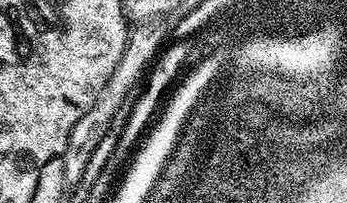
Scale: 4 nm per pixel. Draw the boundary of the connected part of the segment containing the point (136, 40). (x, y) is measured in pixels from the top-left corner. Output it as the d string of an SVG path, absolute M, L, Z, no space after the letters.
M129 16L128 24L124 54L121 55L116 70L105 84L104 90L97 96L96 102L90 110L85 112L79 122L76 122L69 134L68 146L65 147L65 153L61 158L64 162L64 182L67 185L73 186L81 180L92 154L96 151L98 144L102 142L106 125L114 118L113 111L118 110L124 99L133 93L132 88L137 84L138 79L140 82L145 77L147 68L155 61L163 47L164 42L162 41L164 41L165 35L162 32L161 21L152 23L145 17Z

